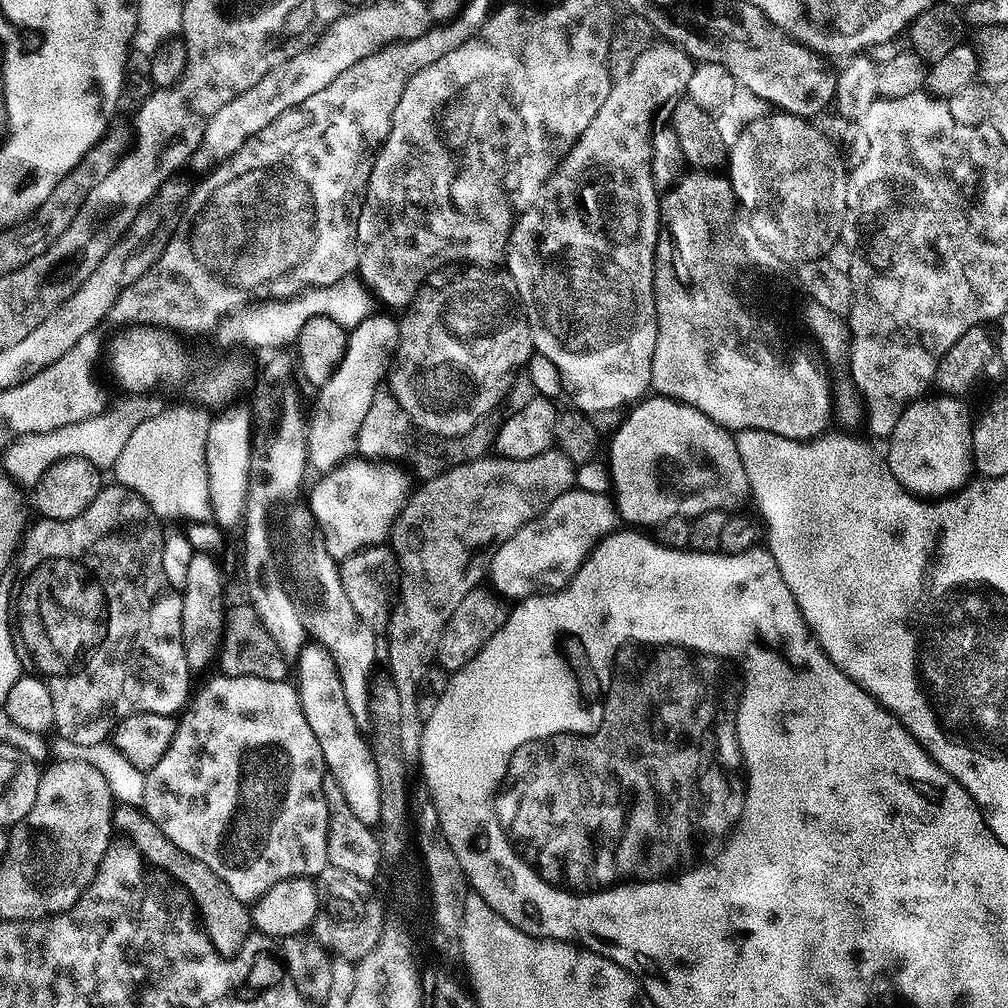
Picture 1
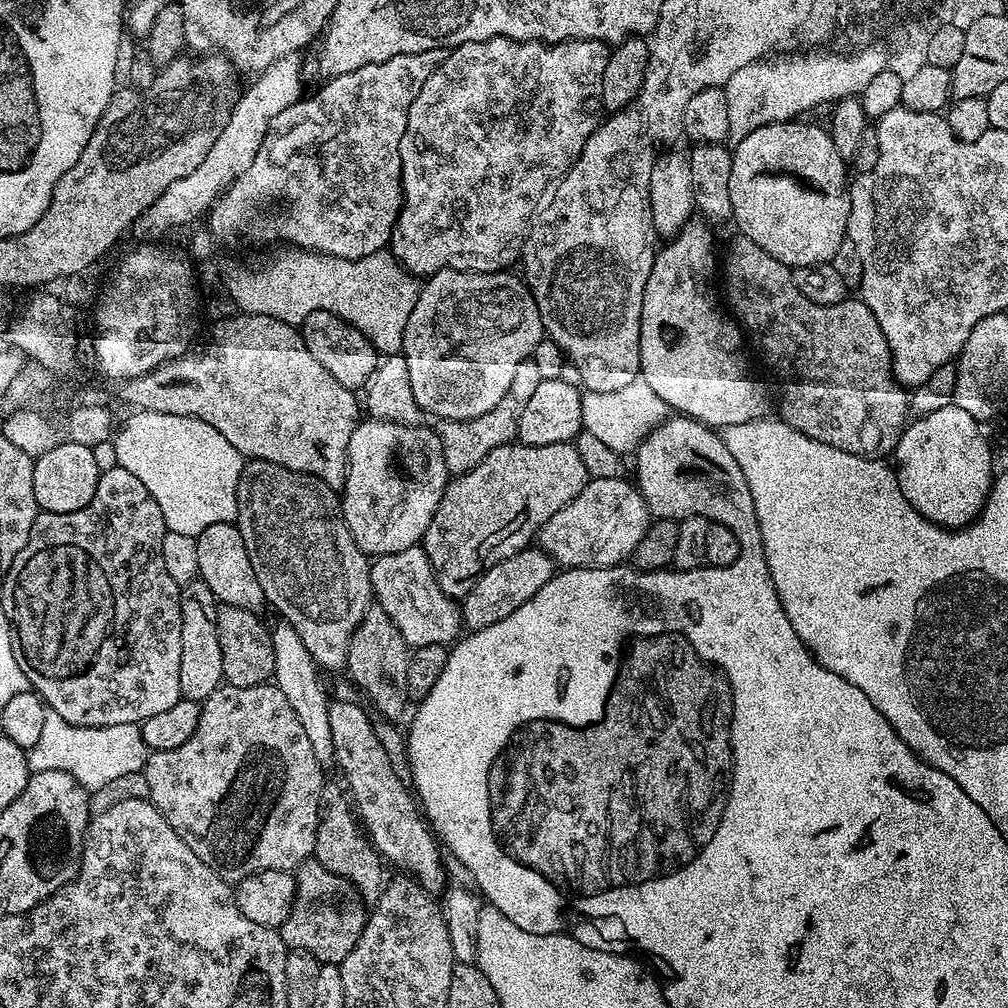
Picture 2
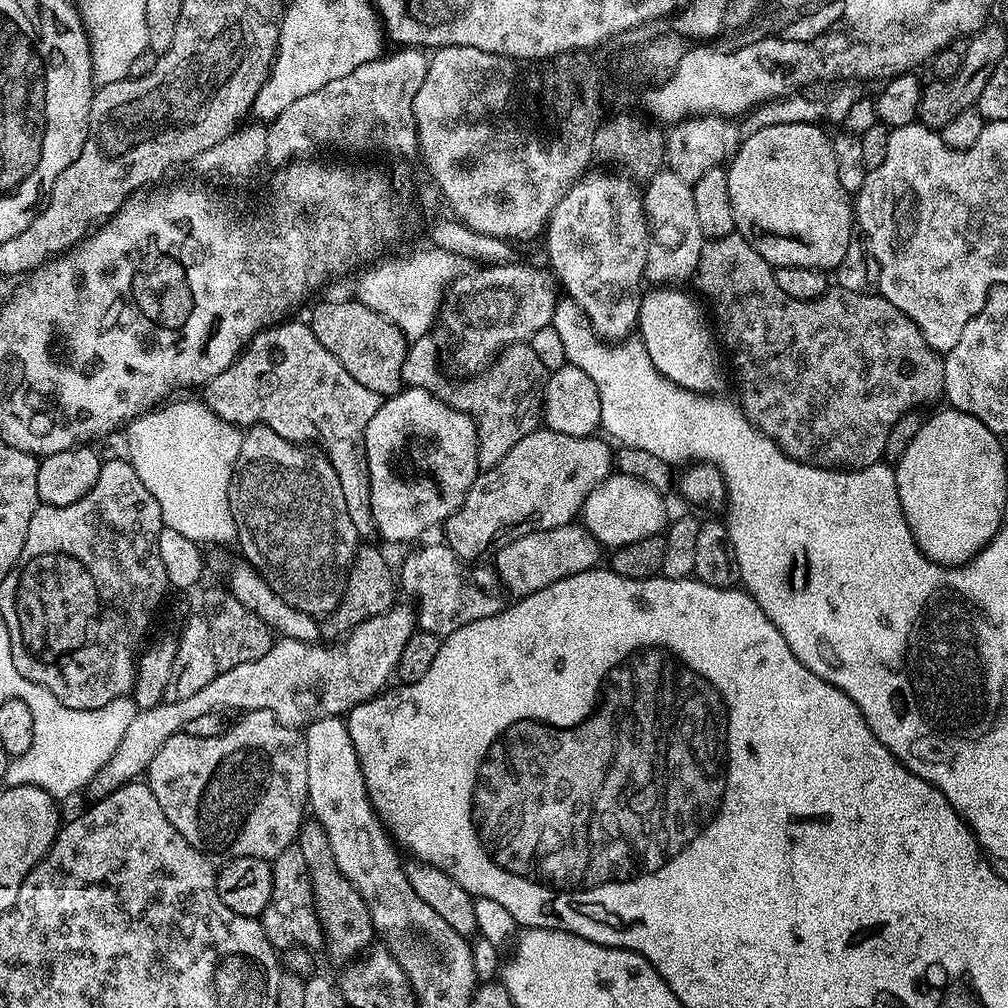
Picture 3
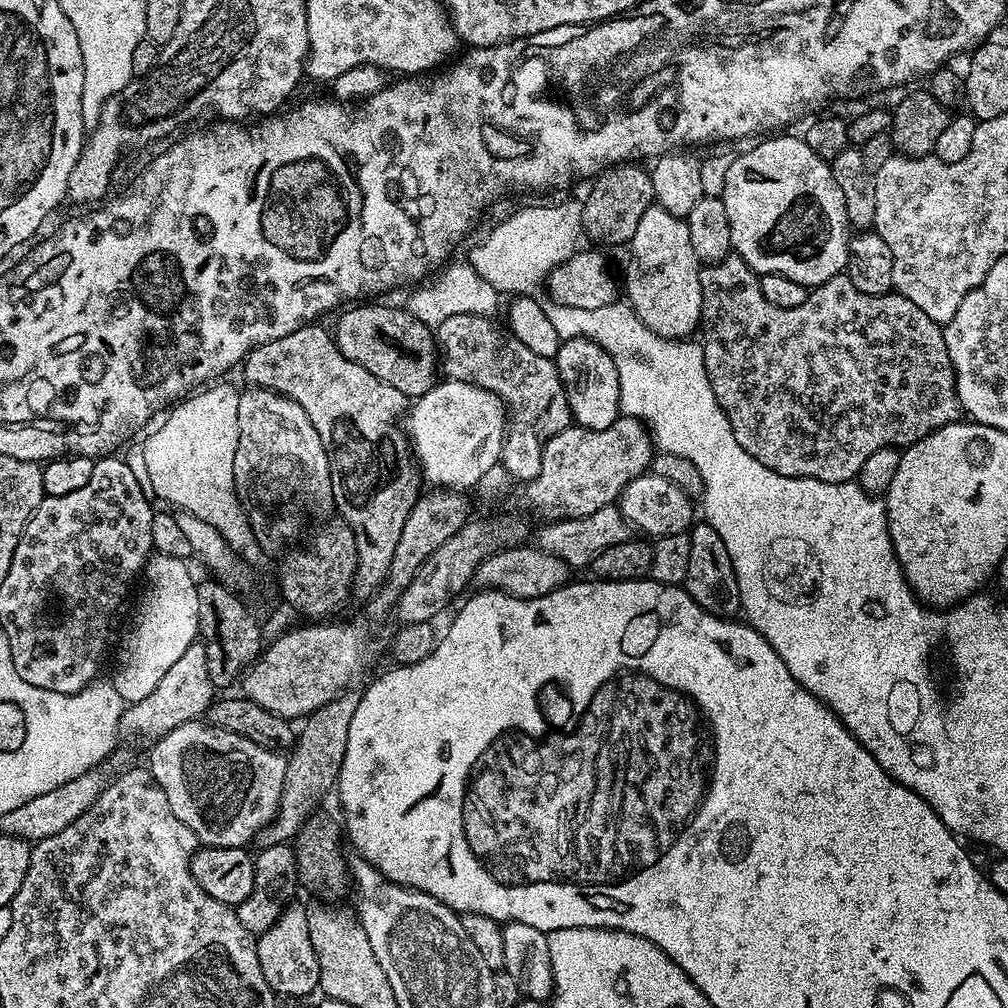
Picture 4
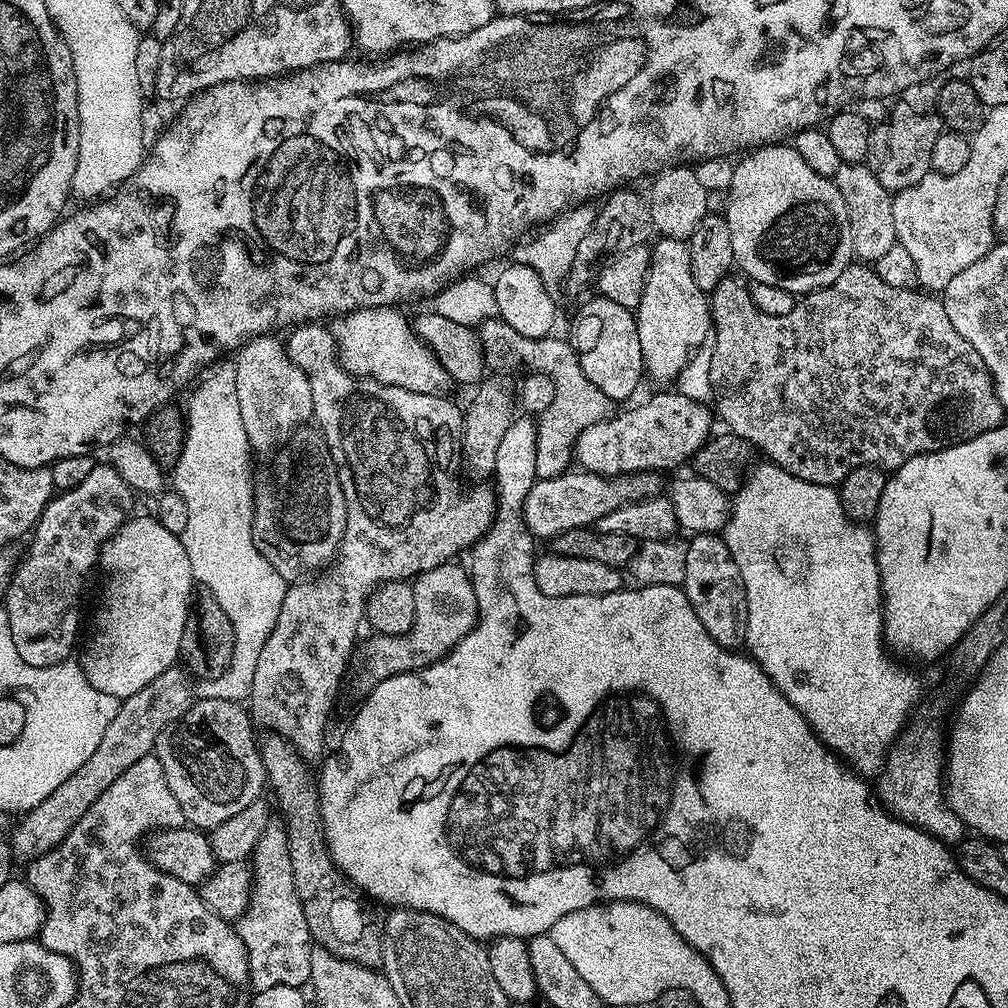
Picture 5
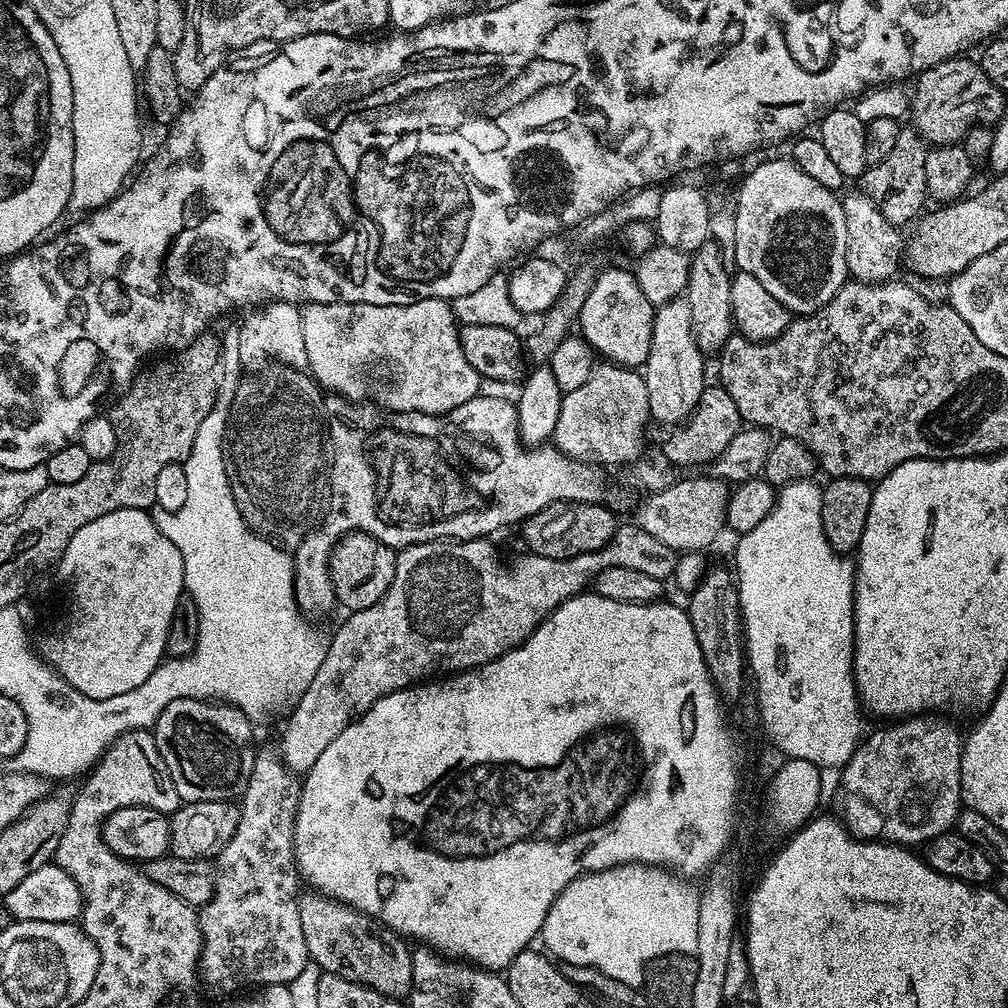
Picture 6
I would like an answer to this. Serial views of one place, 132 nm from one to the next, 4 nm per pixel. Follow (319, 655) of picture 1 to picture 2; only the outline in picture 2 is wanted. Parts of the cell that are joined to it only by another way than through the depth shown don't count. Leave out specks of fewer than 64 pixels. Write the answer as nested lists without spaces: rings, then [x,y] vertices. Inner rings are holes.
[[[333,699],[328,709],[330,734],[336,747],[334,760],[335,763],[340,763],[340,768],[344,771],[343,783],[346,788],[348,783],[351,803],[372,846],[389,865],[397,864],[400,867],[398,869],[407,873],[425,891],[439,894],[448,880],[444,873],[444,864],[440,861],[442,848],[427,819],[422,815],[422,809],[414,799],[405,777],[403,780],[396,773],[383,742],[376,737],[367,714],[358,705],[351,704],[348,700]]]

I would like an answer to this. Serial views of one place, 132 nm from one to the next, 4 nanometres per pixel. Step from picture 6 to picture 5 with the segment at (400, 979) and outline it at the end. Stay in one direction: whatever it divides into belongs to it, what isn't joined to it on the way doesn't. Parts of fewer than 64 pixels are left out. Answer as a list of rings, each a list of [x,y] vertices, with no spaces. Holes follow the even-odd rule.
[[[264,734],[259,737],[258,747],[267,783],[276,791],[276,800],[284,811],[282,823],[288,835],[290,870],[294,870],[294,890],[298,890],[298,902],[302,902],[302,914],[306,914],[309,937],[338,958],[379,969],[384,958],[382,924],[364,909],[366,900],[360,889],[332,861],[324,841],[320,789],[313,769],[286,738]]]

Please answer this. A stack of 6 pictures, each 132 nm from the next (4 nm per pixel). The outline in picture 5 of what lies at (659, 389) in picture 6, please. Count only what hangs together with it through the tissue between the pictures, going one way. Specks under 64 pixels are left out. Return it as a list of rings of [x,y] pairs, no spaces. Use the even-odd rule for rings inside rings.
[[[663,237],[657,241],[657,244],[654,246],[652,244],[650,248],[648,277],[644,279],[640,304],[634,309],[634,315],[647,375],[657,376],[660,380],[675,381],[682,369],[688,365],[688,359],[698,349],[705,347],[712,327],[712,310],[709,297],[700,289],[698,282],[694,282],[694,274],[690,274],[690,254],[687,243],[672,237]]]

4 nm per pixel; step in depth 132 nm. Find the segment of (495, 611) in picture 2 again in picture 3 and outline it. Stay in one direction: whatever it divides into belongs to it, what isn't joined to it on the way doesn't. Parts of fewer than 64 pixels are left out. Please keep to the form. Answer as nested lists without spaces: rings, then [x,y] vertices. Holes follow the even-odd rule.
[[[579,523],[554,526],[550,530],[538,530],[502,546],[495,553],[494,571],[500,578],[503,591],[512,598],[523,598],[538,590],[546,590],[562,578],[570,578],[601,563],[602,546]]]

